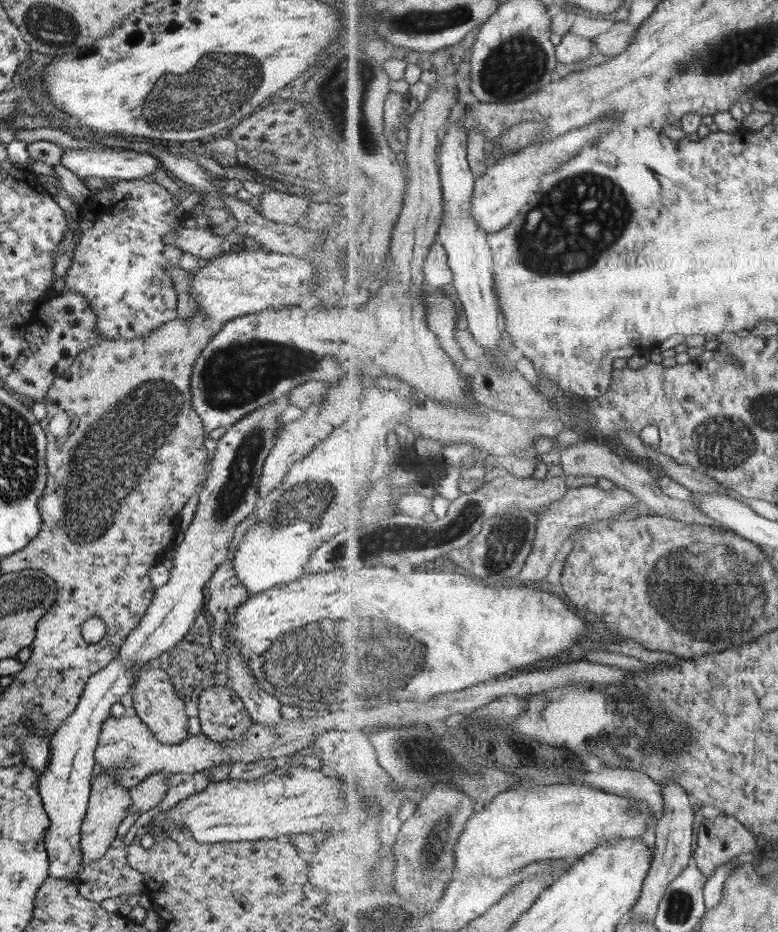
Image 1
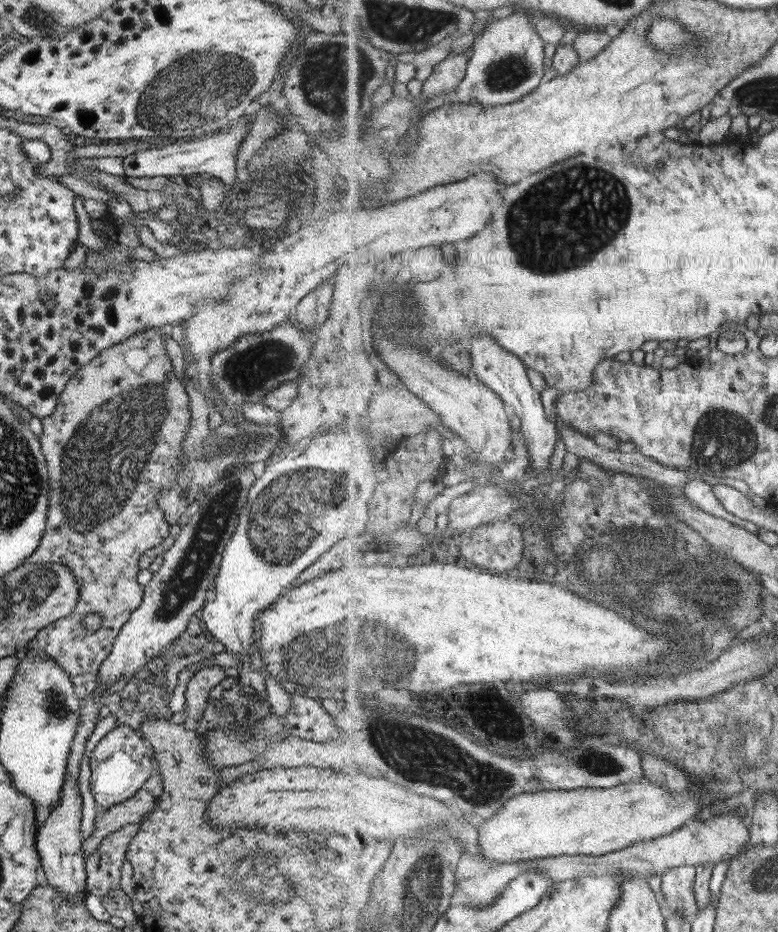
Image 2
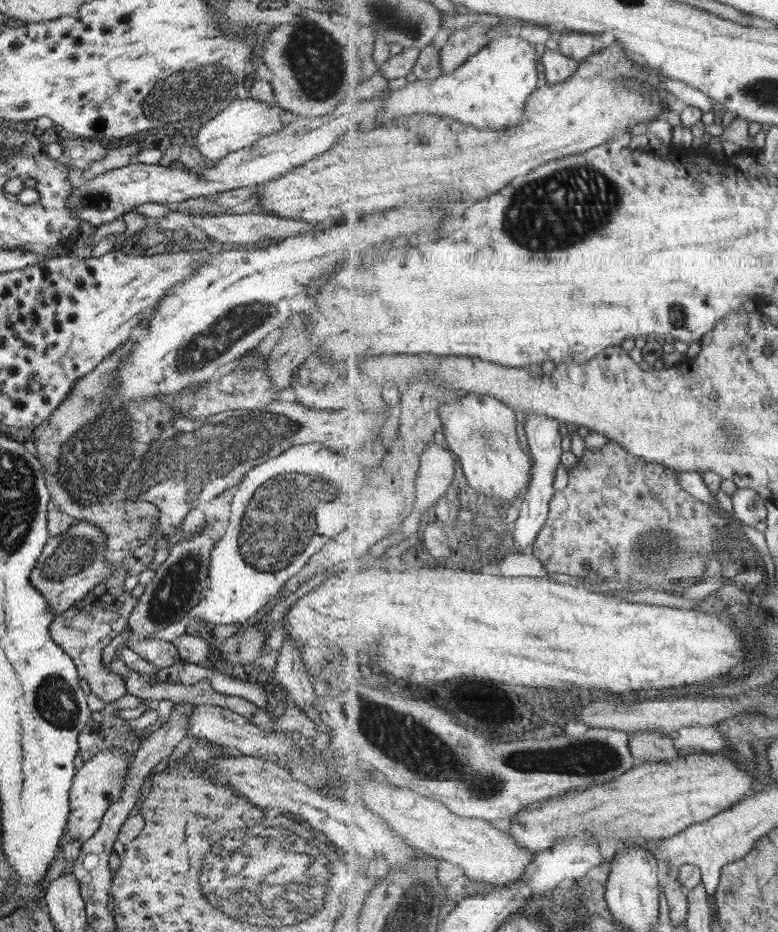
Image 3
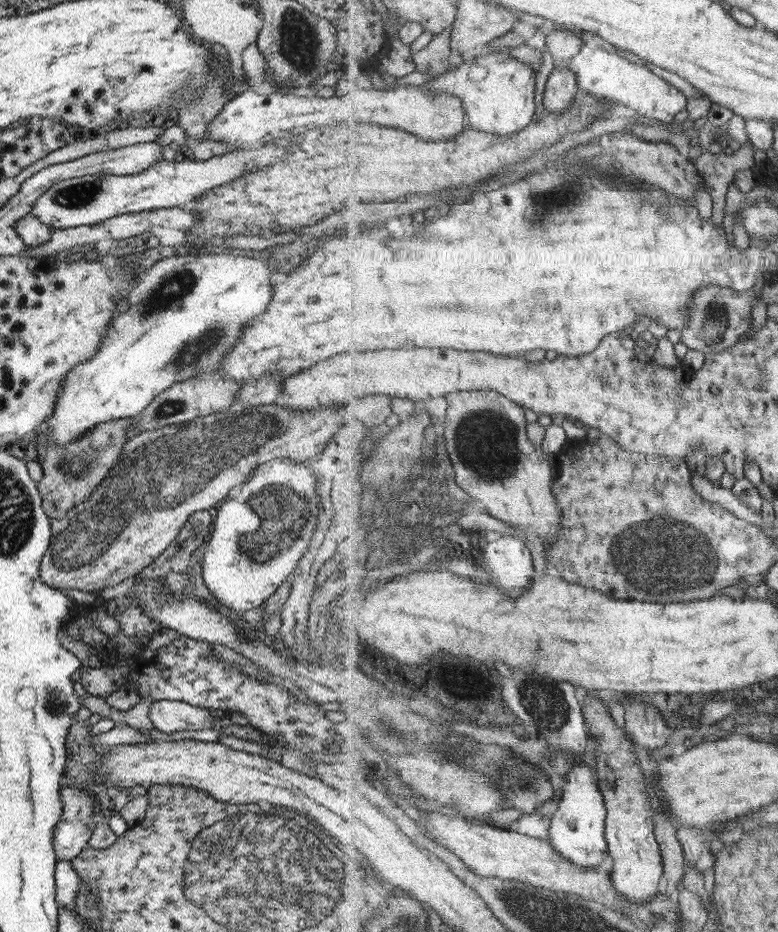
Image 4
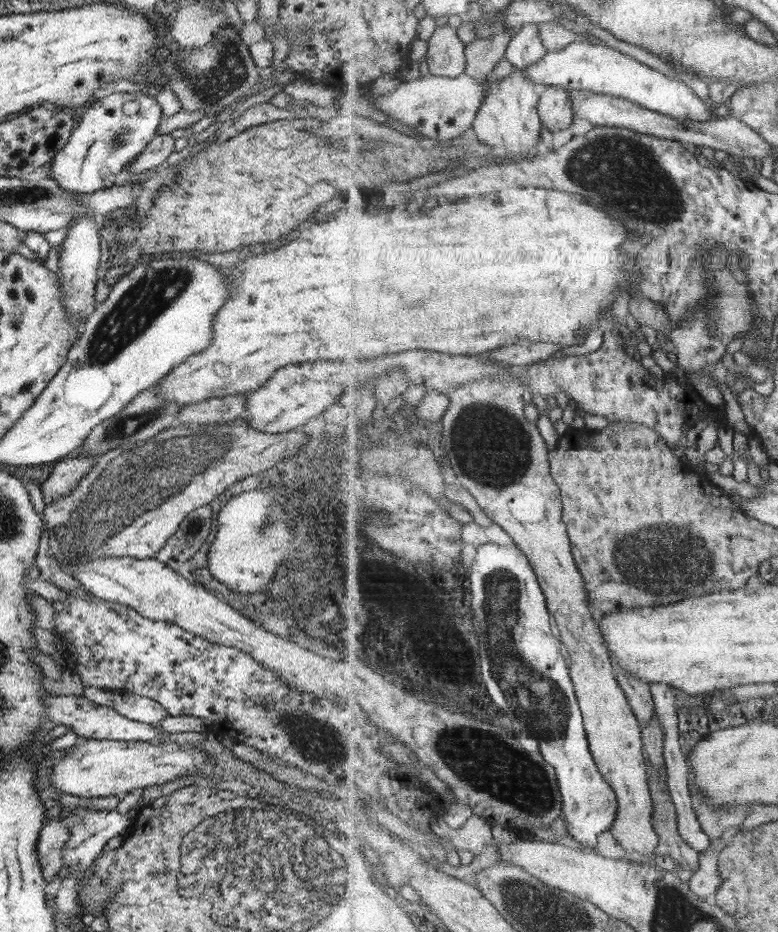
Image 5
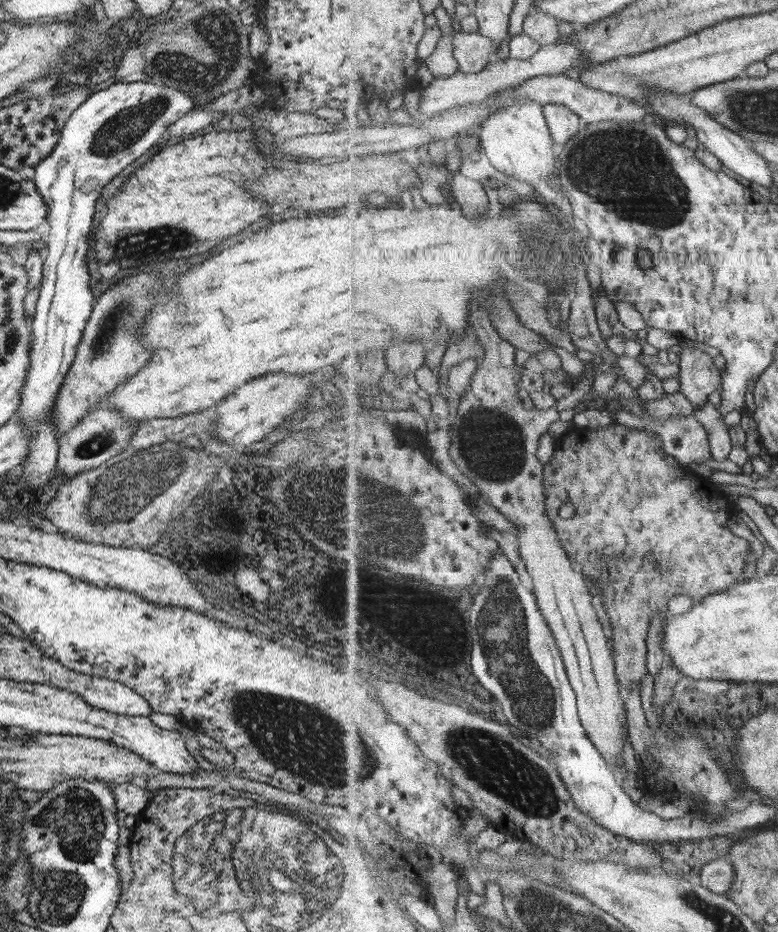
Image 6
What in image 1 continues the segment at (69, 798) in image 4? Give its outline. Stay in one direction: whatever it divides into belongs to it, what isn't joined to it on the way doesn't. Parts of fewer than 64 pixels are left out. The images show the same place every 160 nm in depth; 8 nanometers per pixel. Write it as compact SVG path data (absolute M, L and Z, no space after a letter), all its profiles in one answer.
M110 715L101 723L98 741L94 750L94 759L101 771L111 773L118 785L123 785L128 789L134 787L142 778L150 774L163 771L165 773L180 773L188 776L194 772L201 772L217 765L232 763L233 761L255 761L267 758L276 759L278 756L287 756L303 747L309 746L314 739L314 734L324 730L326 722L321 722L318 717L310 717L299 720L299 718L282 719L277 724L256 724L247 729L243 741L240 742L218 742L218 740L209 740L202 734L189 735L181 742L172 745L161 744L146 727L146 724L137 716L120 716L118 718Z

